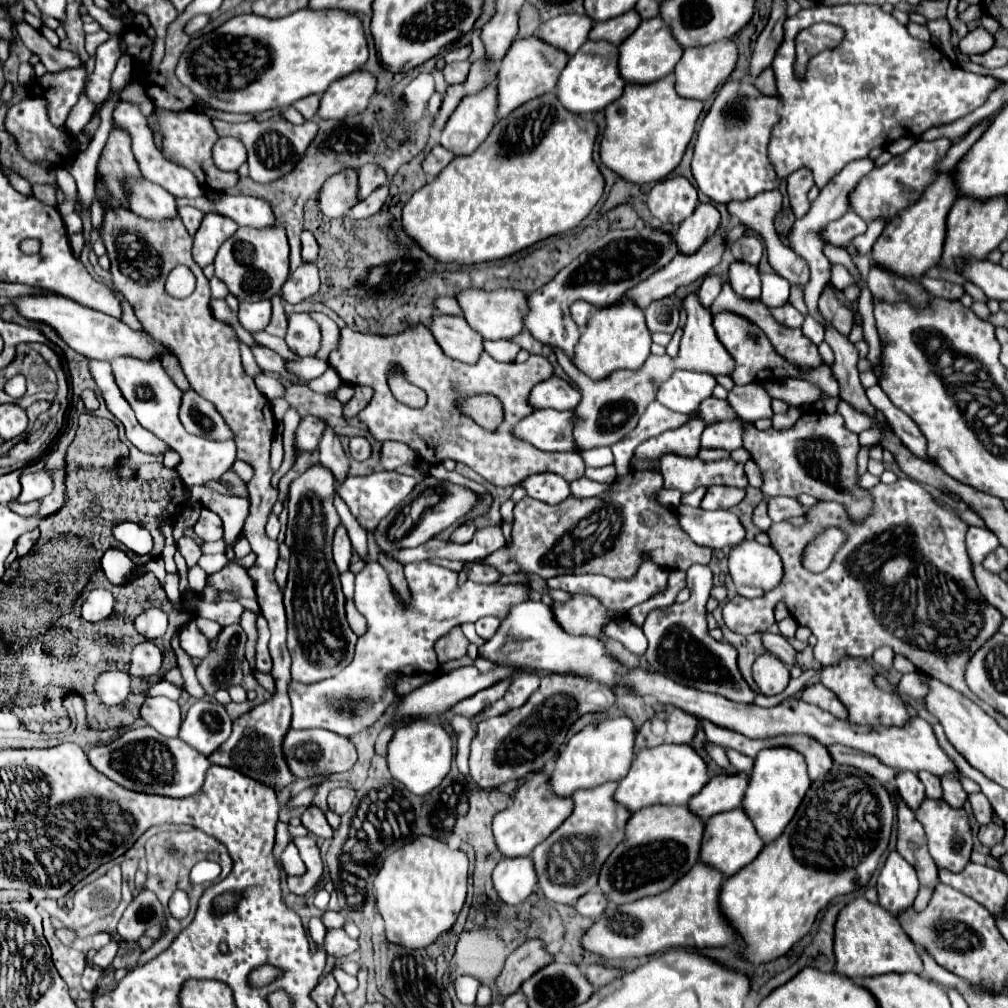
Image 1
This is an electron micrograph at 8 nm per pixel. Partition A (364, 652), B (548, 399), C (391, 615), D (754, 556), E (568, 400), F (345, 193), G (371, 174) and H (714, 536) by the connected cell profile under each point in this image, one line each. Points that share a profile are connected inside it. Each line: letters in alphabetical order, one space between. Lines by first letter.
A C
B E
D
F
G
H

